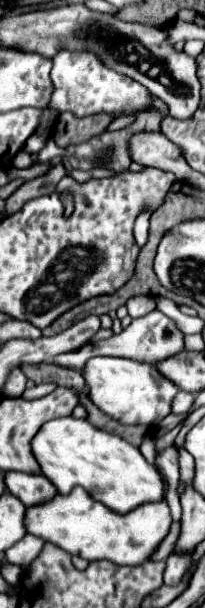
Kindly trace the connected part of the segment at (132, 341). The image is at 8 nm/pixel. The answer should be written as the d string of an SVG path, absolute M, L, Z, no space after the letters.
M154 310L148 316L132 320L132 324L128 328L124 328L120 334L114 334L110 338L104 338L104 340L90 342L90 344L86 344L84 348L76 350L76 352L58 354L56 358L52 358L52 364L62 366L62 368L80 370L84 366L84 362L88 362L94 356L120 356L120 358L130 358L130 360L138 360L138 362L158 364L164 358L170 358L178 352L182 352L182 350L184 350L184 334L180 332L178 324L172 318L168 318L166 314L162 314L160 310Z

